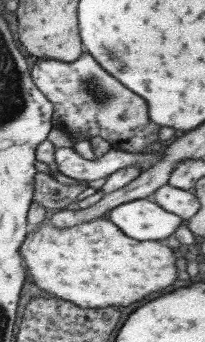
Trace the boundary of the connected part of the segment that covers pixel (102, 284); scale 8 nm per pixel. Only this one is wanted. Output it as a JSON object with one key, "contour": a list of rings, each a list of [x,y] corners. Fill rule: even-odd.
{"contour":[[[109,218],[91,220],[72,228],[58,229],[51,223],[34,227],[21,248],[33,282],[58,298],[82,308],[132,306],[152,294],[160,294],[178,280],[179,258],[175,250],[159,241],[136,240],[116,226]]]}

